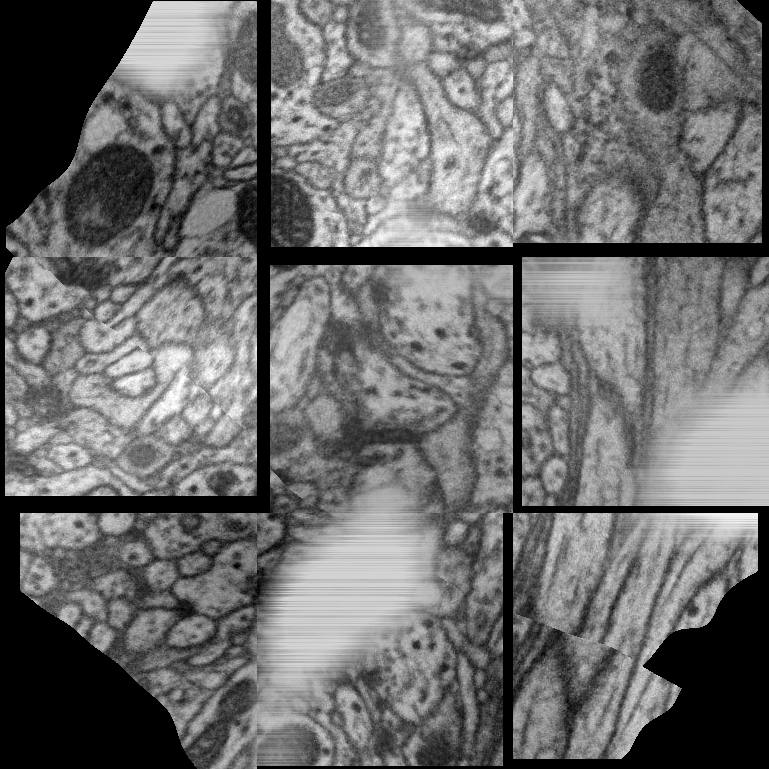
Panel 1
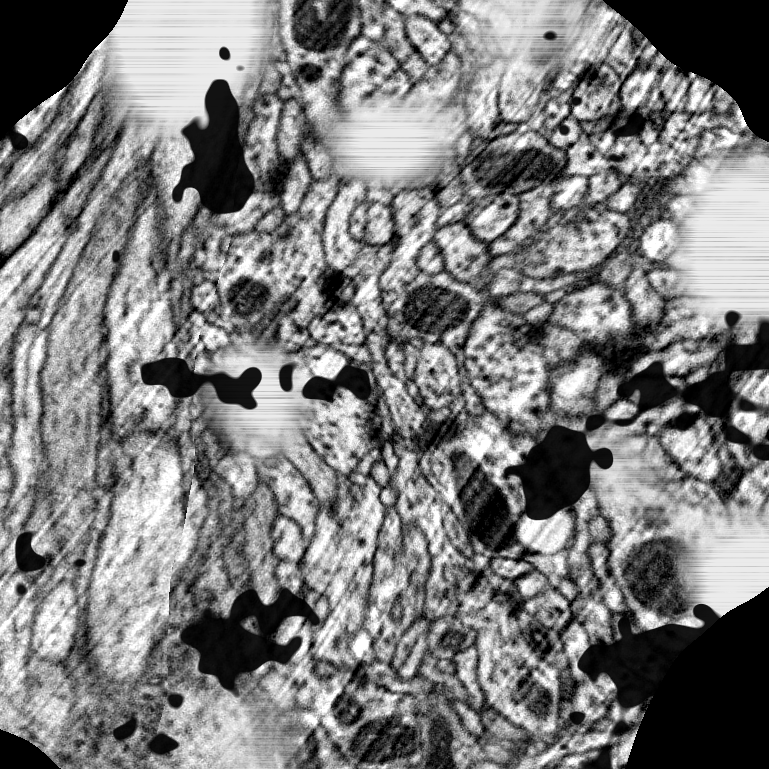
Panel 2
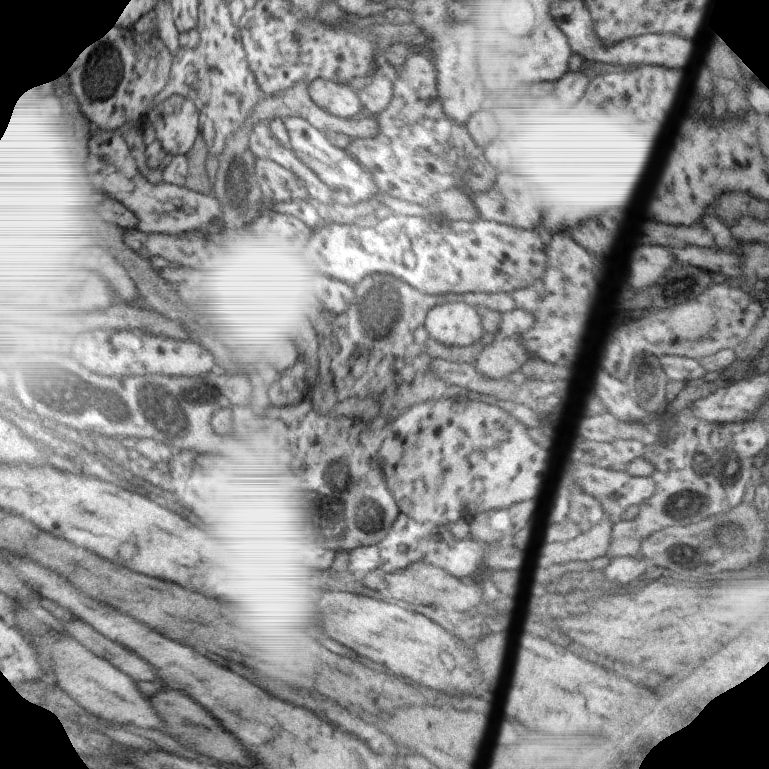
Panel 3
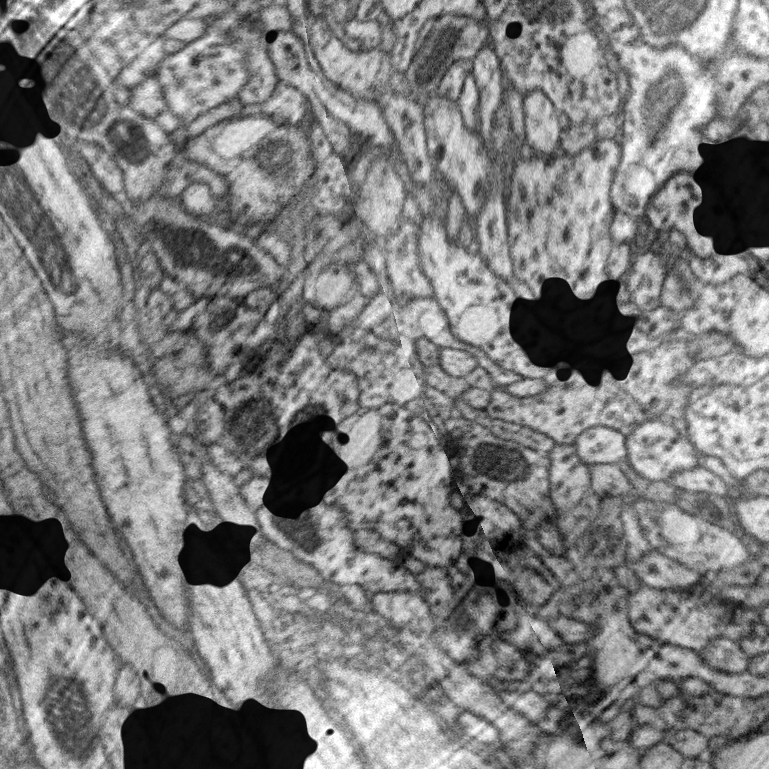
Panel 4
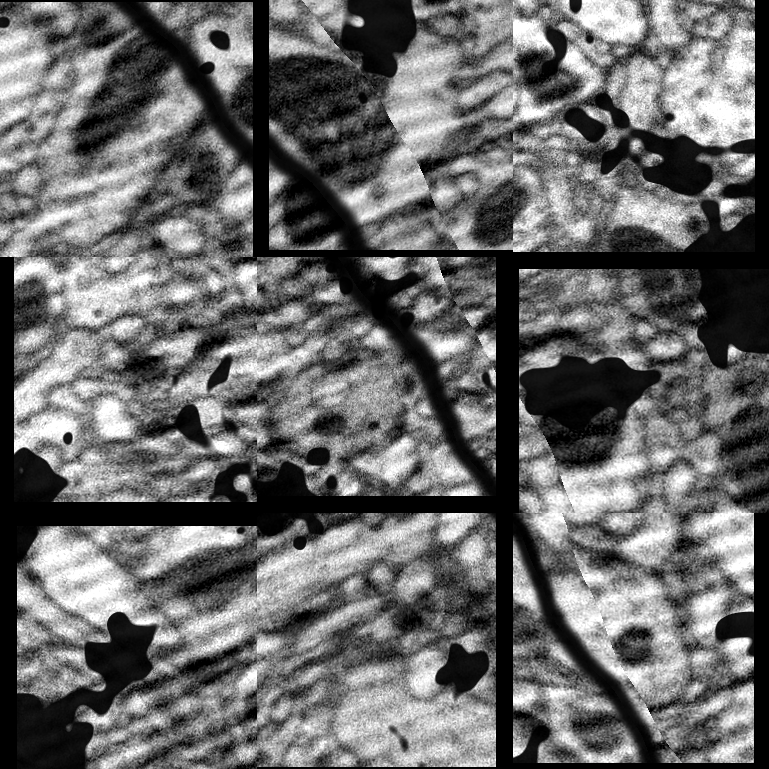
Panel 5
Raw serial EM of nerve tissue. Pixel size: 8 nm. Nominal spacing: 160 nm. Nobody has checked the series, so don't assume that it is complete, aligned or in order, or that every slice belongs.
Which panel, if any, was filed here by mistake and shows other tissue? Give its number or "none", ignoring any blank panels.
5

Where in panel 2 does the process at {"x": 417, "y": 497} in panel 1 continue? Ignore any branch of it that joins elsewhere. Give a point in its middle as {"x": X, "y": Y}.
{"x": 380, "y": 226}

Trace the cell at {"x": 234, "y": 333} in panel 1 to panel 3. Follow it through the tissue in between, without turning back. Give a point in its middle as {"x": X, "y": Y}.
{"x": 373, "y": 345}

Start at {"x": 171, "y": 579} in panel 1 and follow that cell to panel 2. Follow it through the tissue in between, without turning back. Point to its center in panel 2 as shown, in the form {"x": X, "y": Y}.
{"x": 603, "y": 185}

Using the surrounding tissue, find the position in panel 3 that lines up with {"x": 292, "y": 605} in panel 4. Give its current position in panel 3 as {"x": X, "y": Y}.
{"x": 485, "y": 610}

